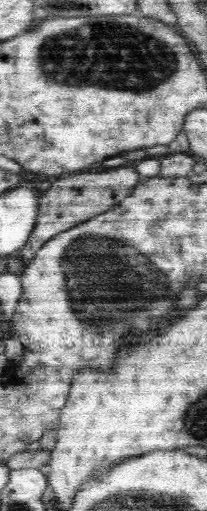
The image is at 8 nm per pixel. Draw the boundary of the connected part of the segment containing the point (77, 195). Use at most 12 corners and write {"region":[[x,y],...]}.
{"region":[[133,169],[57,176],[37,195],[19,261],[131,193]]}

